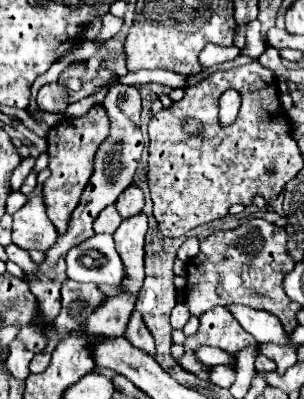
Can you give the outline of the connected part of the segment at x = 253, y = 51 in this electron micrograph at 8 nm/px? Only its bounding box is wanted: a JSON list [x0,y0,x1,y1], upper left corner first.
[240,19,266,58]

